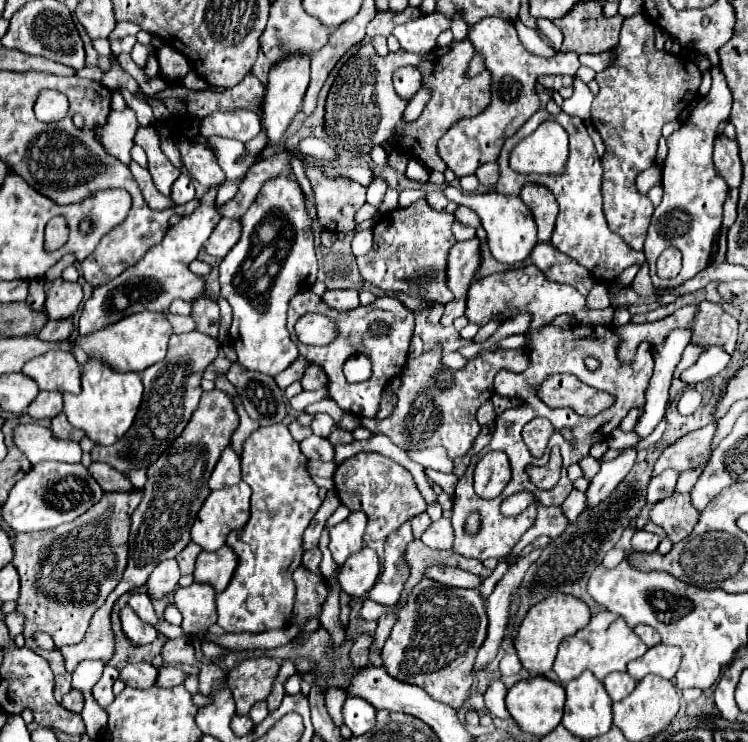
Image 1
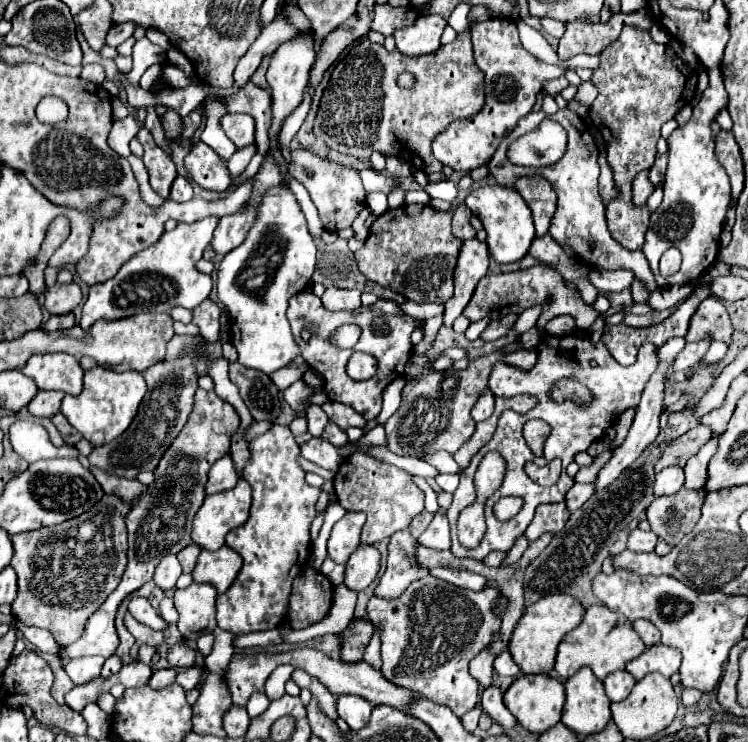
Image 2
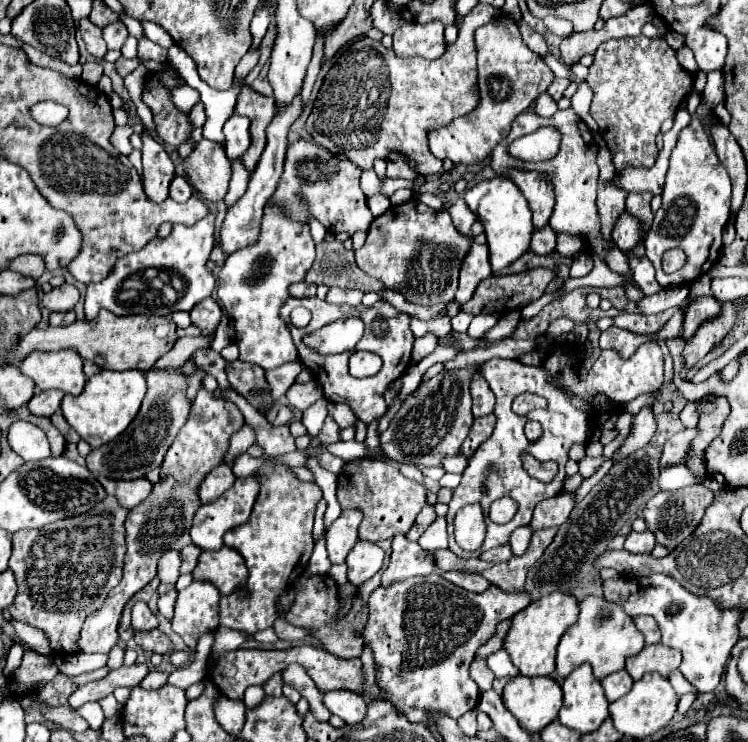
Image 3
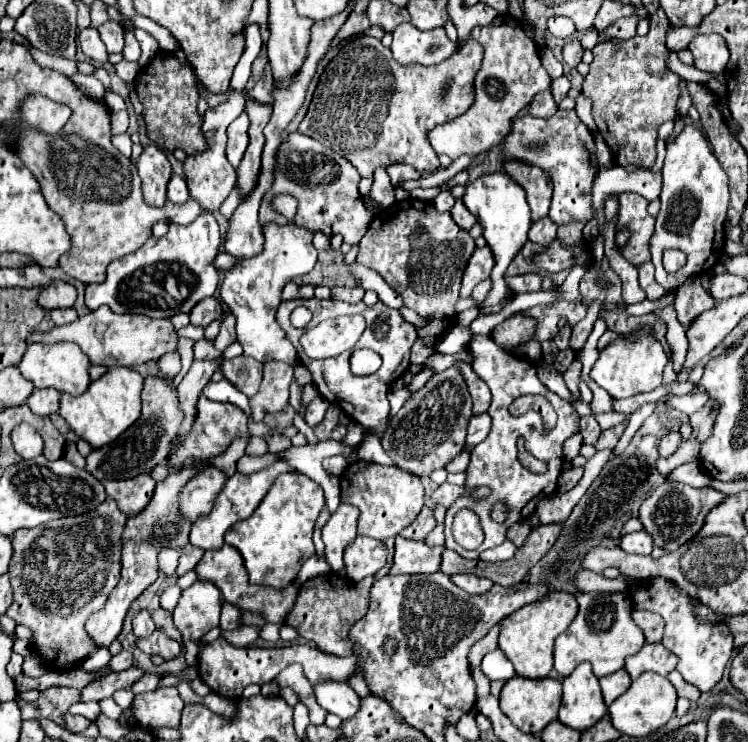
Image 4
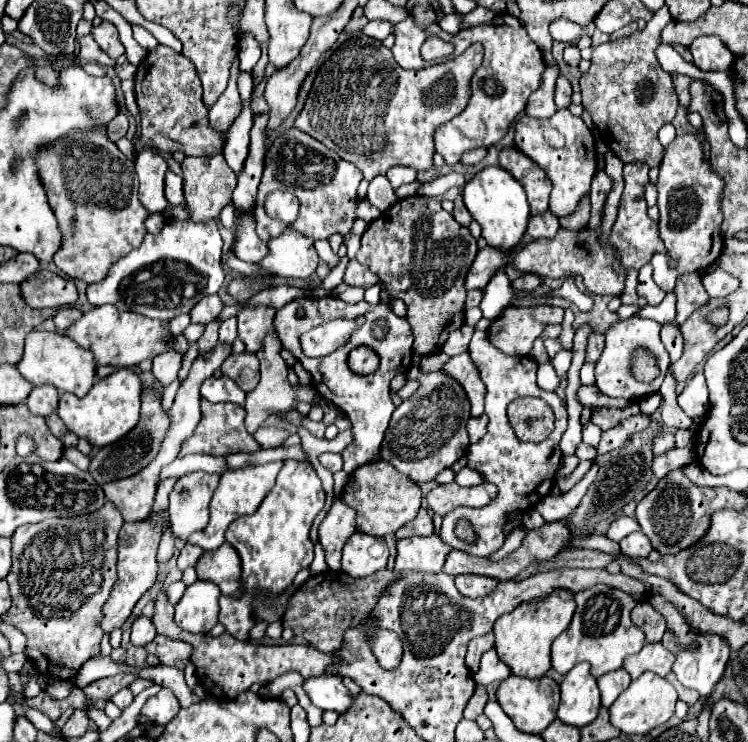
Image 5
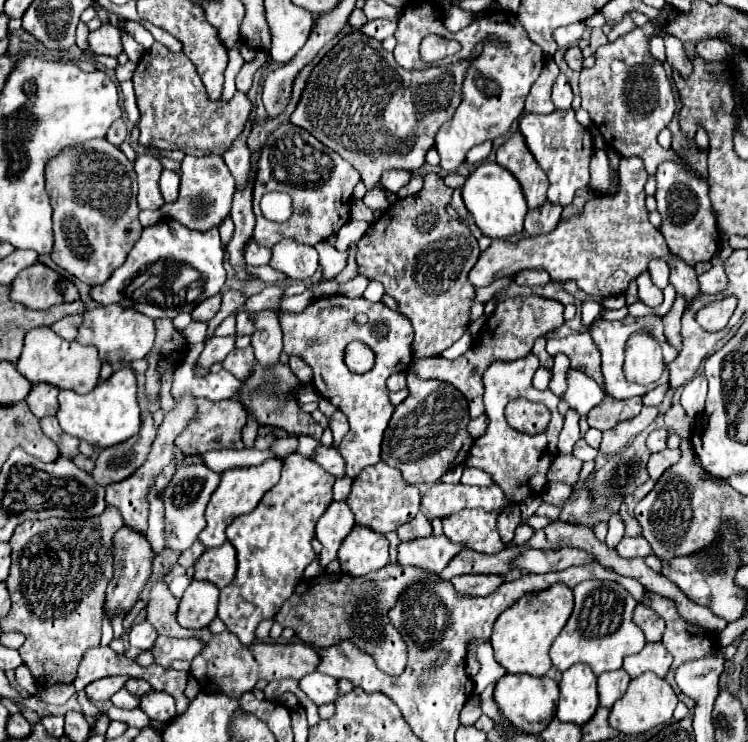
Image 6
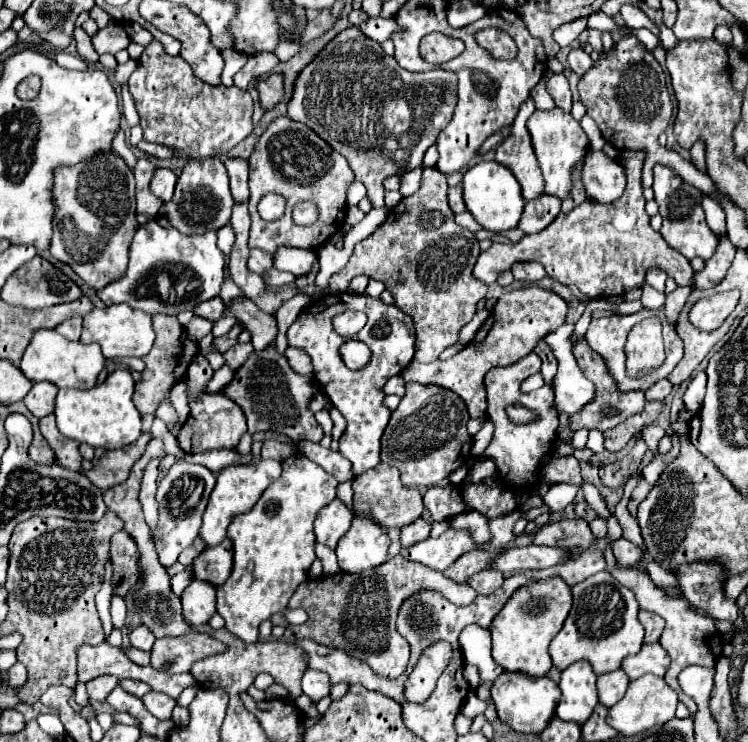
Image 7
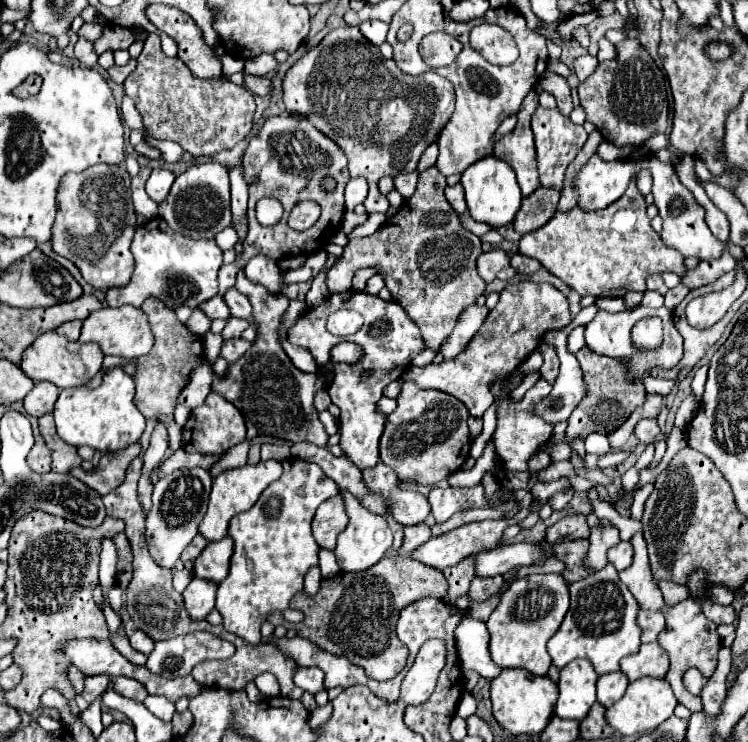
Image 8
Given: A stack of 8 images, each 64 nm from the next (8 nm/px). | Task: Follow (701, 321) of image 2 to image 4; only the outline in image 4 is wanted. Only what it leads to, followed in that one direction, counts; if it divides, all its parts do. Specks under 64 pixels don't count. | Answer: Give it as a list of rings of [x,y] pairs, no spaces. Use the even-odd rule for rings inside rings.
[[[690,276],[678,290],[676,290],[676,312],[678,322],[682,326],[688,326],[698,314],[704,310],[710,310],[716,304],[716,300],[706,292],[706,288],[700,284],[698,276]]]

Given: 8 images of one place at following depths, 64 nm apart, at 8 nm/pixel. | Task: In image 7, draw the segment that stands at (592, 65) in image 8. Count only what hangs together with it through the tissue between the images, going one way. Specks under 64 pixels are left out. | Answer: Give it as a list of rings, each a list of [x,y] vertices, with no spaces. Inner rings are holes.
[[[576,48],[568,54],[568,64],[578,76],[584,76],[588,72],[588,68],[592,68],[592,58],[582,48]]]

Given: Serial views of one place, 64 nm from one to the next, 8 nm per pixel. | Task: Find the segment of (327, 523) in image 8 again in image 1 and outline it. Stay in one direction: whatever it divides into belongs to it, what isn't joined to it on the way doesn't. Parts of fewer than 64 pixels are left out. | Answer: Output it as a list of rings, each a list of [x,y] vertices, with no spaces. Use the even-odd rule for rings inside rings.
[[[352,512],[346,520],[342,520],[340,524],[336,524],[330,530],[330,552],[332,558],[342,566],[350,554],[358,552],[364,544],[362,544],[362,536],[364,536],[364,528],[366,528],[366,516],[364,512]]]

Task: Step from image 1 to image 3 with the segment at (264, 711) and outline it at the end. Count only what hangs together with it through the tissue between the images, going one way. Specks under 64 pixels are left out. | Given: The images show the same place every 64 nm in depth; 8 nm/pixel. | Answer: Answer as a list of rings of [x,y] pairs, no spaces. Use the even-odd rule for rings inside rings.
[[[251,686],[244,693],[243,702],[247,708],[254,708],[265,698],[265,692],[261,686]]]

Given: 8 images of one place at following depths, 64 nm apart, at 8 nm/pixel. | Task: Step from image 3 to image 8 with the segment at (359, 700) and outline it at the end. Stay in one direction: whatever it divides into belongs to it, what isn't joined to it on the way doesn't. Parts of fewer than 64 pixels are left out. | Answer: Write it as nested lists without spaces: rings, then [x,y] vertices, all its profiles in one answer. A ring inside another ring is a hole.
[[[316,666],[296,668],[296,672],[294,672],[294,684],[300,686],[302,690],[308,690],[308,692],[314,692],[314,694],[324,688],[322,680],[324,680],[324,672]]]

